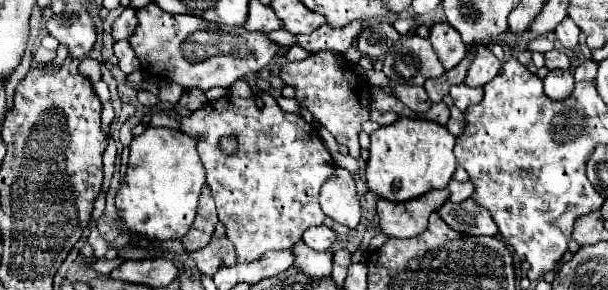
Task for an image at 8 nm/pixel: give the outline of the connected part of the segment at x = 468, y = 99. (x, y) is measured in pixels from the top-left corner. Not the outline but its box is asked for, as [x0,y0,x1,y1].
[451,84,481,112]

